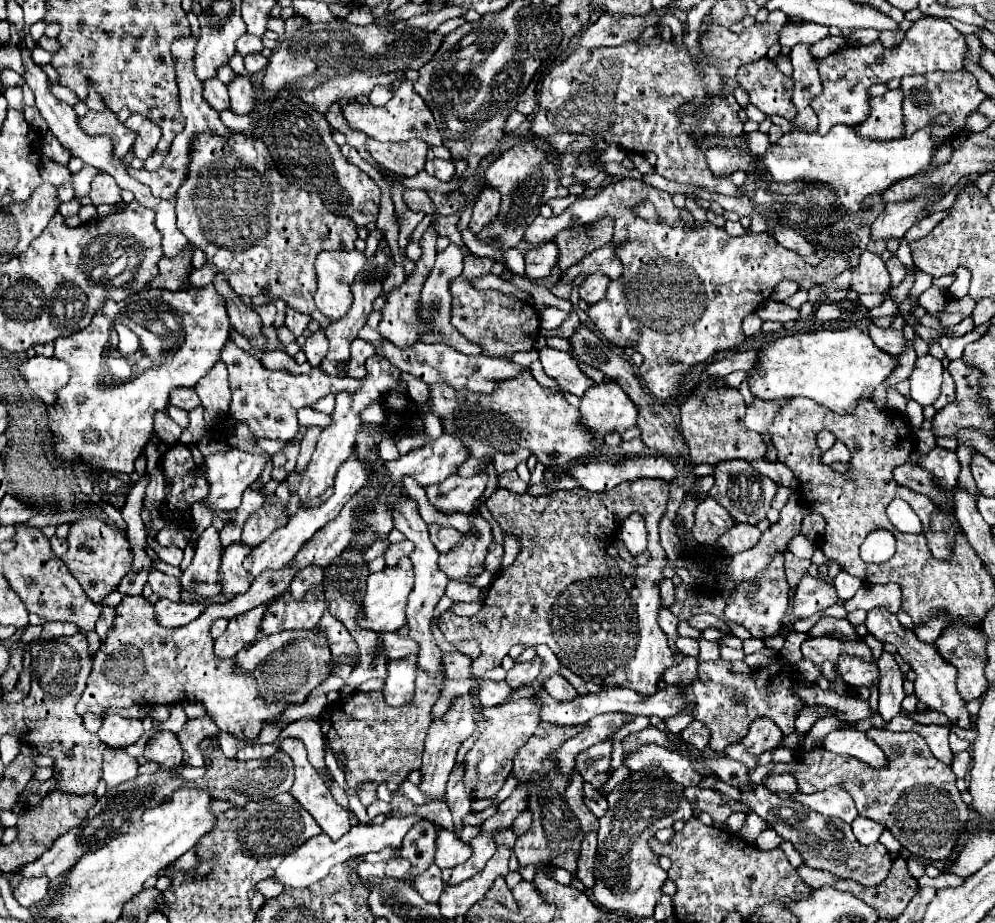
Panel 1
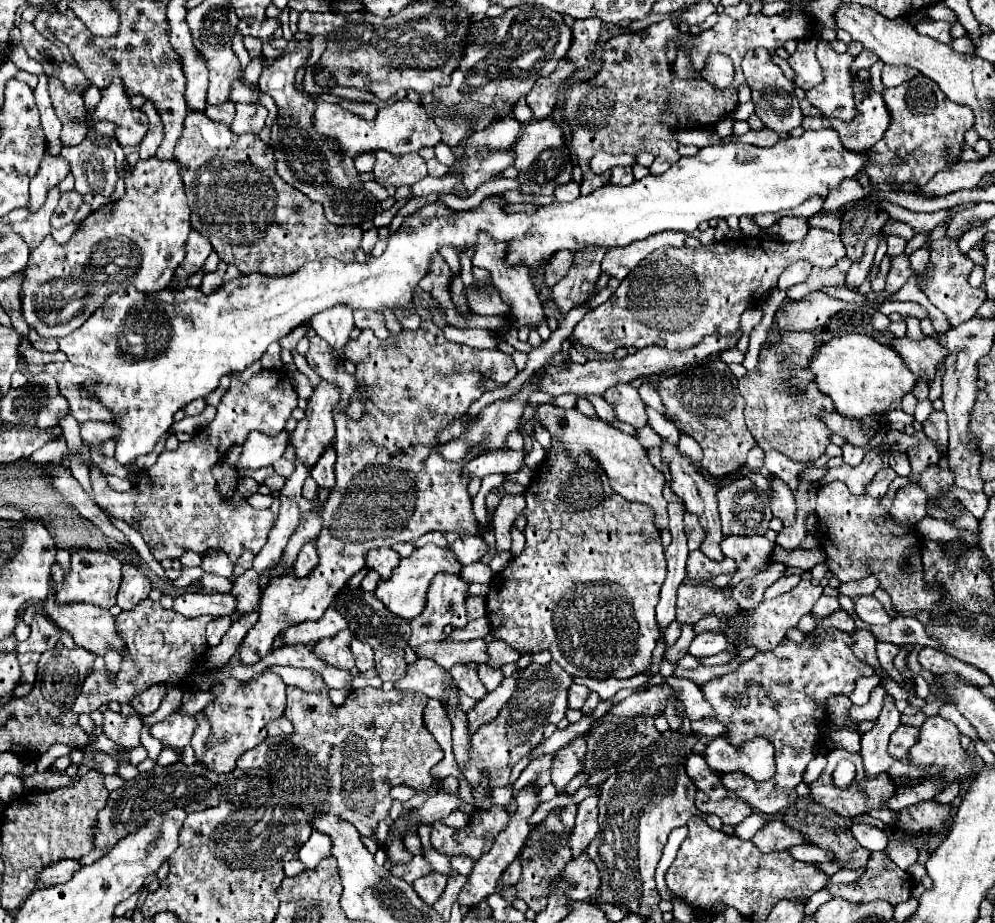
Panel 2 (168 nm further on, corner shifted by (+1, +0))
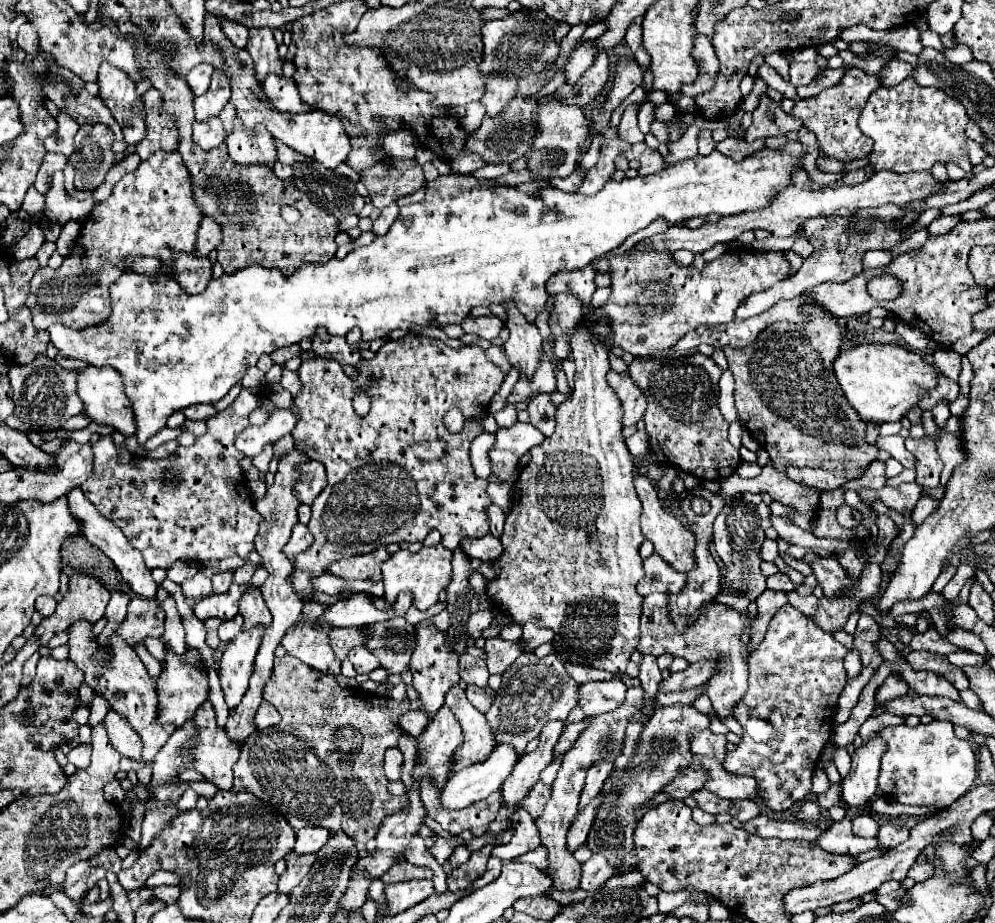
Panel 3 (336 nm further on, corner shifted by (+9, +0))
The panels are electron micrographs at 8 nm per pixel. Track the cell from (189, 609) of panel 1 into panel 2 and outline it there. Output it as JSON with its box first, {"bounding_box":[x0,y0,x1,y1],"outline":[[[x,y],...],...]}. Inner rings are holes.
{"bounding_box":[173,591,235,617],"outline":[[[187,591],[173,599],[173,611],[185,617],[201,617],[201,615],[229,615],[233,613],[235,599],[229,593],[199,593]]]}

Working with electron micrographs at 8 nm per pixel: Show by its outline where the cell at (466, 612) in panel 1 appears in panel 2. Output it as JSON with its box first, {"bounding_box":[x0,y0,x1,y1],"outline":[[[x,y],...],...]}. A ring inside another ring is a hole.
{"bounding_box":[467,597,485,619],"outline":[[[469,597],[467,599],[467,619],[479,619],[485,615],[485,597]]]}

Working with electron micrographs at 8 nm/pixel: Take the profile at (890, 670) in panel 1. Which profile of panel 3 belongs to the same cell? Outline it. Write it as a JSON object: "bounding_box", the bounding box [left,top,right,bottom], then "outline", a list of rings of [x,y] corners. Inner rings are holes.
{"bounding_box":[841,735,885,807],"outline":[[[875,735],[869,745],[863,745],[853,753],[851,771],[841,781],[841,799],[847,807],[861,807],[877,793],[883,751],[885,743]]]}

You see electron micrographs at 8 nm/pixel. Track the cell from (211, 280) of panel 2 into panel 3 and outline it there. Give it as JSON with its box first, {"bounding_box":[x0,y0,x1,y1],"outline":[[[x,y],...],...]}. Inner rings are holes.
{"bounding_box":[171,255,211,293],"outline":[[[177,255],[171,265],[173,281],[177,281],[189,293],[205,291],[211,281],[211,261],[207,257],[197,255]]]}

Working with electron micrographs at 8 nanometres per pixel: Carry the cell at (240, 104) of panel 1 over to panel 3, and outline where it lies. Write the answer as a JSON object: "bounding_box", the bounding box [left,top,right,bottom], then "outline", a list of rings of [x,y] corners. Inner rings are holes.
{"bounding_box":[225,119,277,167],"outline":[[[235,119],[235,131],[225,139],[225,145],[229,149],[229,155],[235,163],[239,165],[265,165],[265,167],[273,167],[275,161],[277,161],[277,149],[275,149],[275,143],[269,135],[269,131],[265,129],[265,125],[259,125],[257,127],[257,135],[249,135],[243,127],[241,127],[241,121]]]}

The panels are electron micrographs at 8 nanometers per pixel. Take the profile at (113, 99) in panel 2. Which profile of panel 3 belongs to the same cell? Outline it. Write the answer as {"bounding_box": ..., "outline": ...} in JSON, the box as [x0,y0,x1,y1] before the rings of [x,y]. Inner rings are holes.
{"bounding_box":[97,65,147,145],"outline":[[[101,65],[97,81],[101,87],[99,97],[109,107],[115,121],[121,125],[125,141],[129,145],[139,143],[145,137],[147,125],[141,95],[135,91],[135,81],[113,65]]]}

